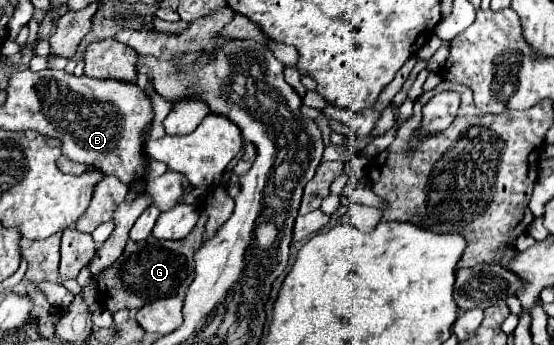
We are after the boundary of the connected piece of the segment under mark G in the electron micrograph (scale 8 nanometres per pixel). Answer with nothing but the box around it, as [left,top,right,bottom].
[96,212,206,312]

